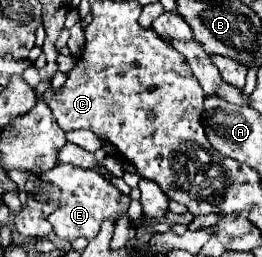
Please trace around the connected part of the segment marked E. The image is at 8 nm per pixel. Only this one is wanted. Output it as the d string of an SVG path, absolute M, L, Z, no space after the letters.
M59 163L51 171L41 173L39 179L43 183L51 183L51 185L59 187L59 191L61 191L57 209L47 217L49 223L53 225L55 235L61 237L61 239L75 241L79 237L85 237L87 241L91 241L101 231L101 223L105 219L109 219L109 217L119 219L119 217L127 215L131 197L123 195L117 187L113 187L107 179L103 179L99 173L95 173L91 169L83 169L83 167Z

